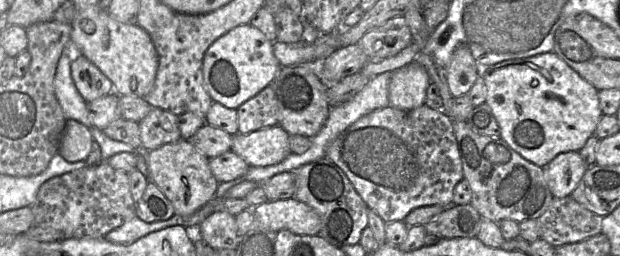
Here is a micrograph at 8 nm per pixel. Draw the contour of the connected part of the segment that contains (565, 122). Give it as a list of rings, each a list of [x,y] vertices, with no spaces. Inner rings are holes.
[[[552,51],[482,67],[481,76],[487,91],[486,103],[499,124],[500,137],[540,167],[560,153],[579,152],[595,134],[603,115],[598,90]]]

